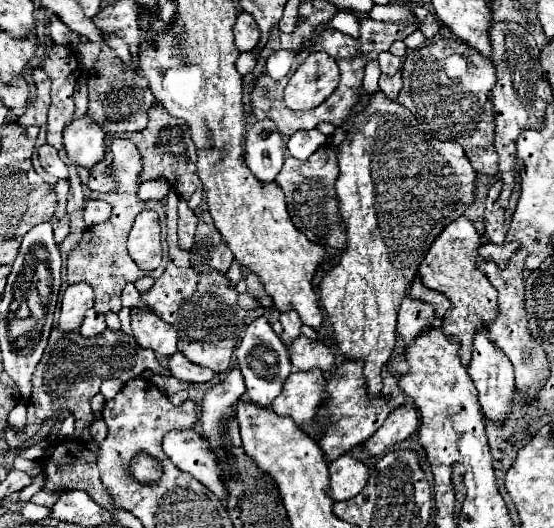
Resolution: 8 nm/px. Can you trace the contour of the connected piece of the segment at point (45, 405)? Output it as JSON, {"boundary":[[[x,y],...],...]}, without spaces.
{"boundary":[[[52,329],[48,347],[32,377],[32,397],[28,401],[28,421],[30,425],[40,427],[44,421],[68,411],[76,417],[74,439],[84,441],[82,429],[86,427],[86,423],[94,419],[94,413],[90,409],[90,399],[96,393],[100,393],[100,383],[110,377],[130,381],[134,377],[140,377],[144,369],[150,369],[152,373],[162,375],[162,377],[170,377],[170,371],[156,361],[156,353],[150,349],[142,349],[124,331],[106,329],[104,333],[96,337],[84,339],[78,333],[66,333],[62,329]]]}

